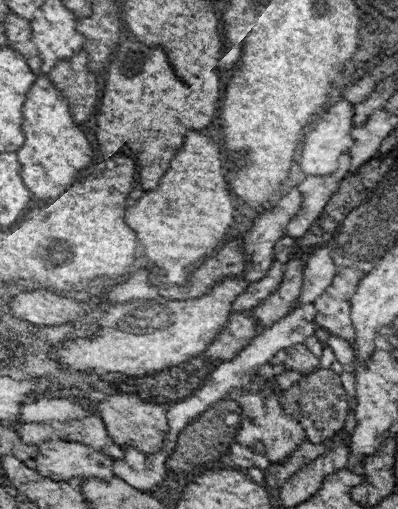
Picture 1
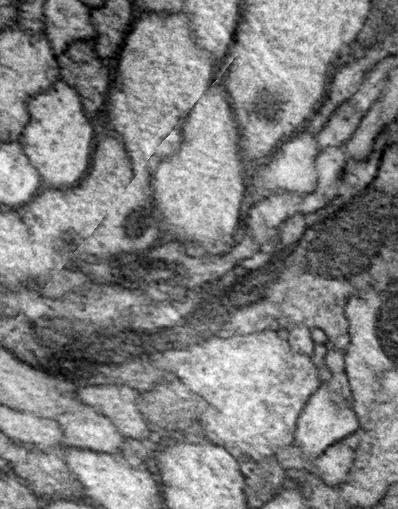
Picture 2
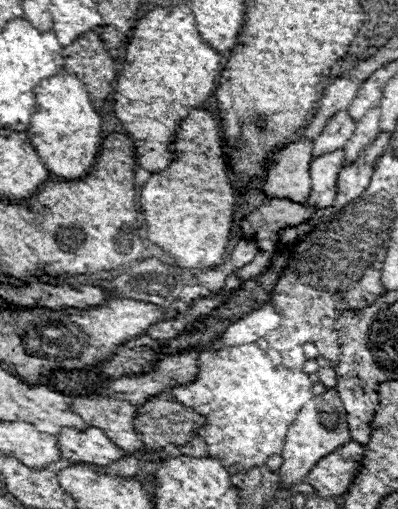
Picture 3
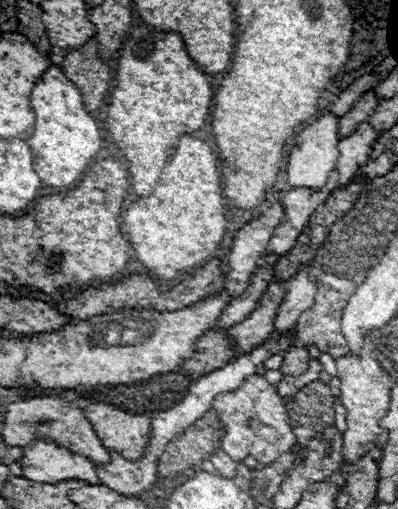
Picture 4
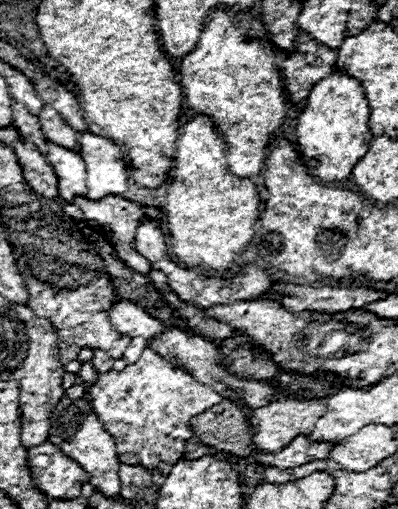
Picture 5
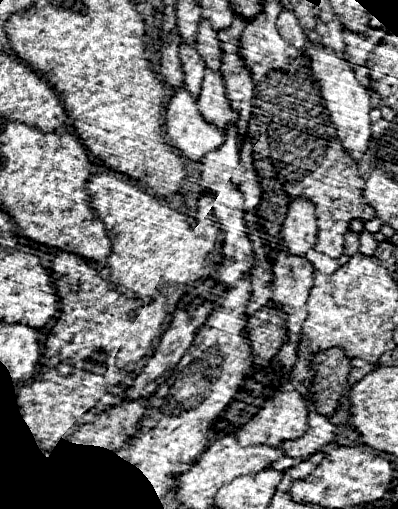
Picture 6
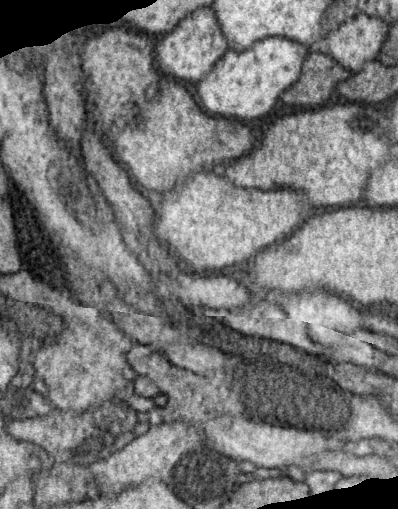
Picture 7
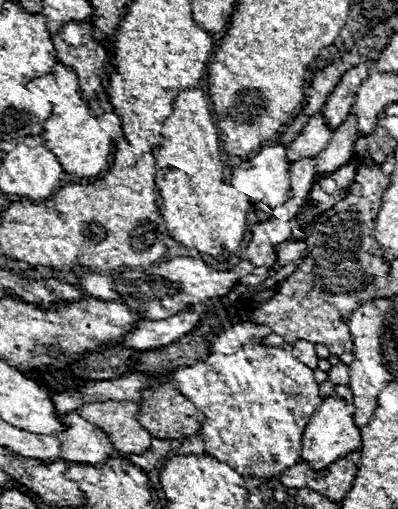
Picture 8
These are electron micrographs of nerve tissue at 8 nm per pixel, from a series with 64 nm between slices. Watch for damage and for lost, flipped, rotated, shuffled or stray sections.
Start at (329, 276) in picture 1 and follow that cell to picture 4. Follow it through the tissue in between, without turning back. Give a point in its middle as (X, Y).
(300, 292)

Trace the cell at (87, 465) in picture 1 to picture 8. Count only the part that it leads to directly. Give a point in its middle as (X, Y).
(31, 445)

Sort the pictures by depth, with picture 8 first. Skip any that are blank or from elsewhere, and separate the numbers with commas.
8, 2, 3, 5, 6, 7, 4, 1

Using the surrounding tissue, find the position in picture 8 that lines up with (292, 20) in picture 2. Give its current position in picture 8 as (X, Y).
(270, 25)

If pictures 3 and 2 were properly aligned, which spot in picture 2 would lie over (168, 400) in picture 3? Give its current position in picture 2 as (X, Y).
(177, 389)

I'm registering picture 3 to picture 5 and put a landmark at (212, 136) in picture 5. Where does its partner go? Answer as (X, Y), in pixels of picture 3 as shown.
(185, 136)

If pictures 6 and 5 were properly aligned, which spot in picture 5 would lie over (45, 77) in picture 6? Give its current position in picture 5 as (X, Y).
(155, 19)

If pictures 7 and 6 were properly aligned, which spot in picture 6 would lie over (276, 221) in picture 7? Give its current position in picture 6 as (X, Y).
(126, 200)

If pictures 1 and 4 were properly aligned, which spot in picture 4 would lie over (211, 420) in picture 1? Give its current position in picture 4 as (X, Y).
(201, 430)

